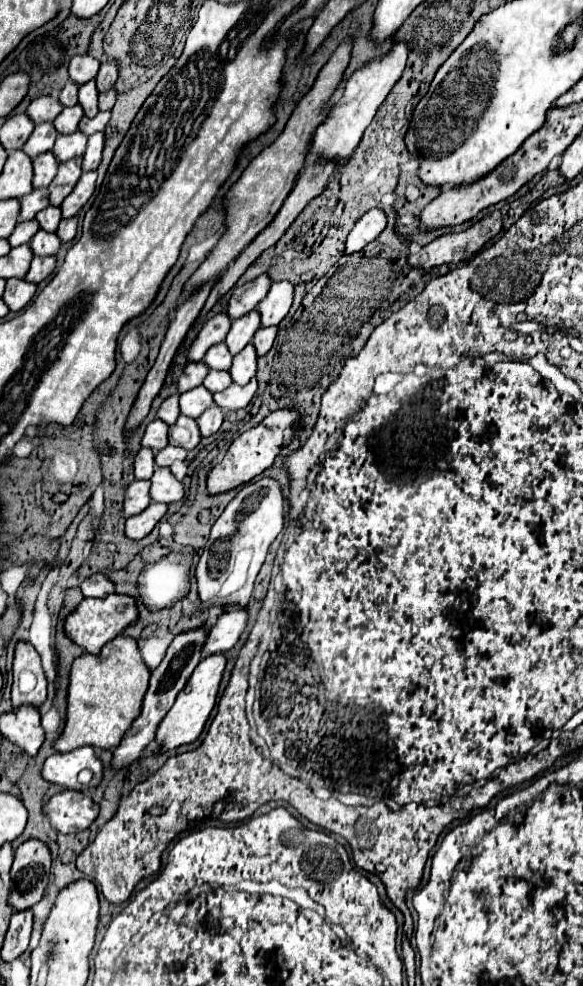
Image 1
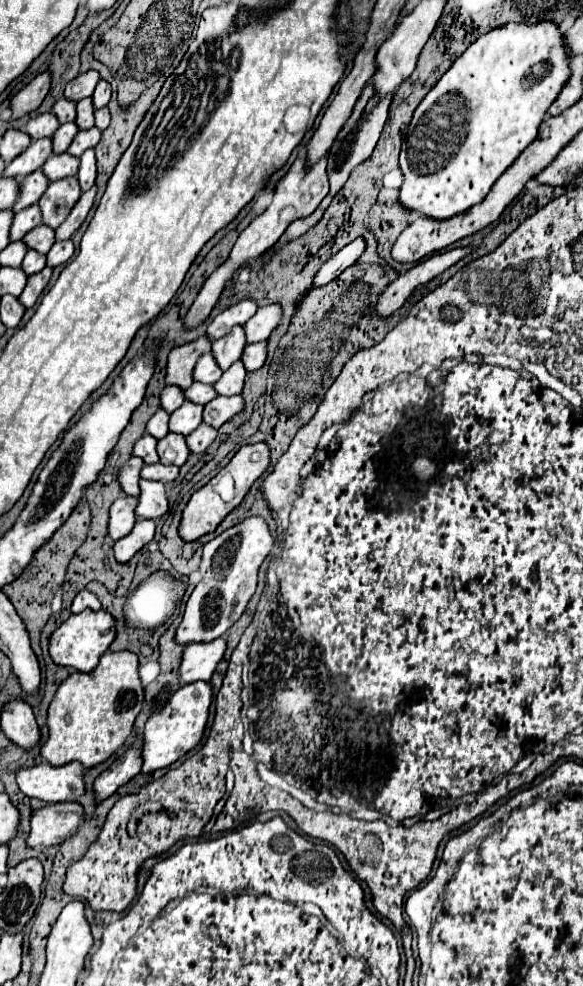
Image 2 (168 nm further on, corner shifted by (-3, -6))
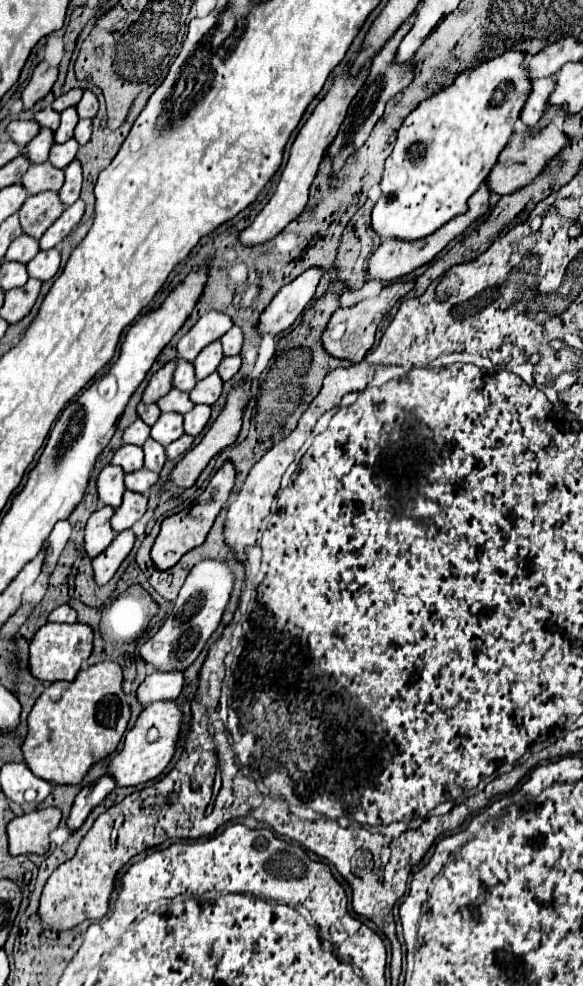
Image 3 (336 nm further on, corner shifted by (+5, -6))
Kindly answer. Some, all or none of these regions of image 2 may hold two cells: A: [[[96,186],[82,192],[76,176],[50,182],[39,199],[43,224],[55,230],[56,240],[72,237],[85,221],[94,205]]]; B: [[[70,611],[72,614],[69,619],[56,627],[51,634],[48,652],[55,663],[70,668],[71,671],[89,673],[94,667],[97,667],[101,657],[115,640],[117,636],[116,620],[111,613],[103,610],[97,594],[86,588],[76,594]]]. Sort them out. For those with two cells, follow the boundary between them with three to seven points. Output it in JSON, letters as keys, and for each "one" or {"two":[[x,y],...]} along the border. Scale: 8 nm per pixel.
{"A":{"two":[[82,192],[68,214],[53,229]]},"B":{"two":[[102,608],[94,610],[87,607],[79,612],[72,613]]}}

